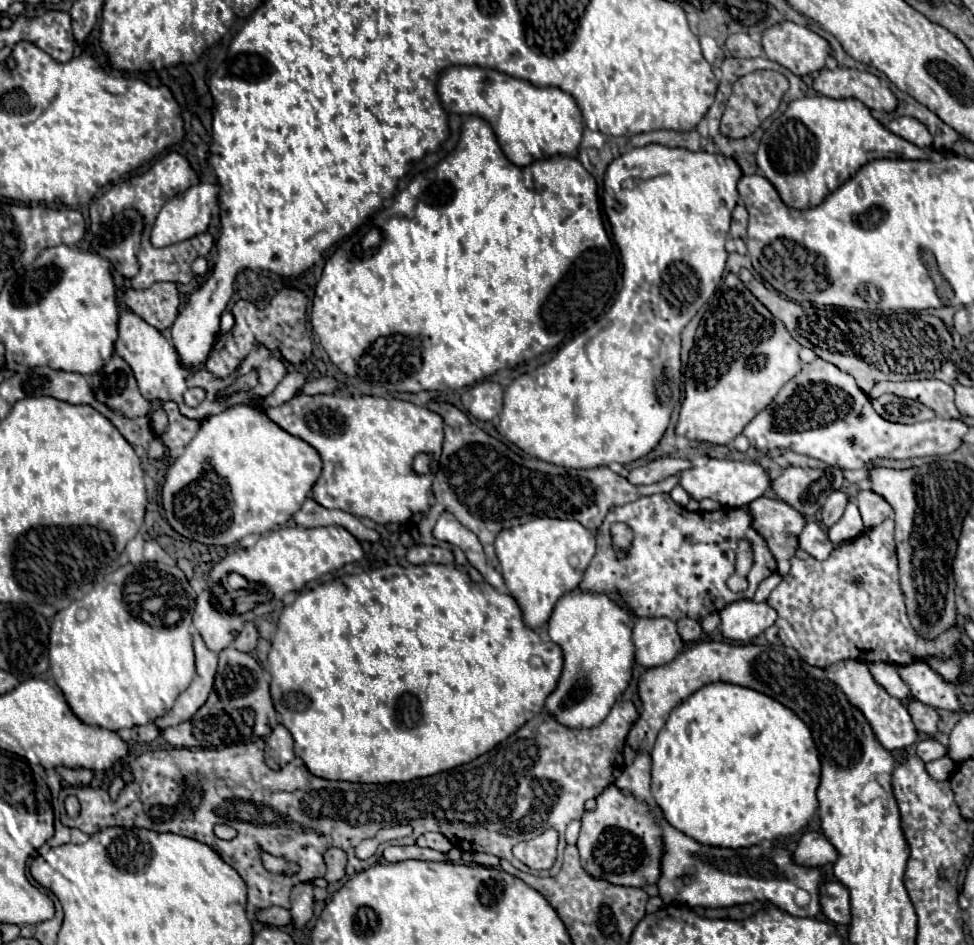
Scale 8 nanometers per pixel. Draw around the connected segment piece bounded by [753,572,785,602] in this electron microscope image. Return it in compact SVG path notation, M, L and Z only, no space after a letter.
M773 572L767 580L763 580L763 582L759 584L759 588L757 588L753 600L755 600L755 602L763 602L763 600L767 600L769 594L771 594L771 590L773 590L783 578L785 578L785 576L779 576L779 572Z

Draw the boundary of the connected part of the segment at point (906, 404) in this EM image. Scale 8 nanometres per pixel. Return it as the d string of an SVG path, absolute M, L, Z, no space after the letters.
M883 394L877 400L873 400L875 412L883 416L889 422L901 422L901 424L913 424L919 420L931 420L935 418L935 412L927 406L923 406L917 400L899 398L895 394Z

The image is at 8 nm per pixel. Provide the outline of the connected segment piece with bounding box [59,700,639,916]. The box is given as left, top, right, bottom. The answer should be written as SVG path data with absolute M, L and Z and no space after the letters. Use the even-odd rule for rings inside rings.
M619 700L609 716L593 728L567 728L561 722L557 722L549 712L541 712L539 716L531 718L523 728L519 728L513 736L509 736L505 742L489 750L487 754L475 758L469 764L457 766L453 770L419 778L403 784L353 784L353 782L333 782L323 780L317 776L311 776L311 772L303 766L299 758L289 764L291 768L283 770L271 770L263 760L263 744L265 740L249 740L243 744L231 744L225 748L171 748L171 750L149 750L139 754L131 762L131 774L133 780L123 786L117 800L111 802L107 790L103 788L73 788L67 786L61 790L59 800L63 802L67 794L75 794L79 798L81 810L77 818L69 818L65 808L61 808L61 822L69 828L79 828L85 834L95 834L101 828L107 826L121 826L121 828L147 828L155 832L173 832L179 836L187 836L193 840L199 840L213 848L229 866L233 866L239 876L245 880L249 888L247 898L247 914L255 916L259 910L271 908L271 906L283 906L289 908L289 892L299 882L311 882L315 878L325 876L325 862L323 852L331 846L337 846L347 852L349 864L353 870L361 872L371 868L379 862L381 850L387 844L381 844L377 854L369 860L357 860L355 846L361 840L375 838L375 834L381 828L397 826L397 824L409 824L413 828L413 834L407 838L393 840L397 846L415 844L417 836L425 832L441 832L451 840L453 846L465 850L465 852L485 852L493 854L497 858L507 858L515 868L535 874L535 876L557 876L563 864L563 850L567 846L565 842L565 828L571 820L581 818L585 808L583 804L589 798L599 796L605 788L609 788L623 772L623 746L629 728L637 720L637 710L631 700ZM215 824L229 824L237 830L237 836L229 842L219 840L213 834ZM555 828L559 832L559 856L551 870L533 870L511 854L511 848L525 838L535 838L543 830ZM261 852L269 852L277 858L285 858L287 862L295 862L299 866L297 874L271 874L263 868Z

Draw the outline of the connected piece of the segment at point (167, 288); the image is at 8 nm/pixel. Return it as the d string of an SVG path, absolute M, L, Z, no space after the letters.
M159 282L147 290L127 290L125 304L157 330L173 324L179 310L179 292L173 282Z

